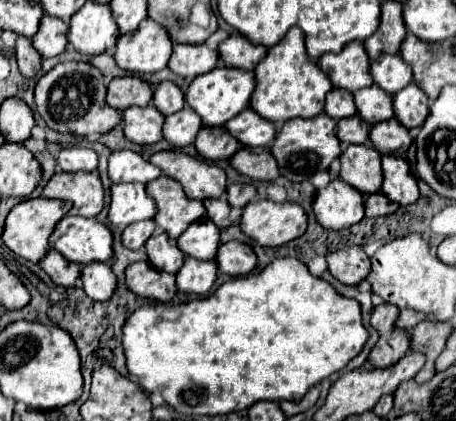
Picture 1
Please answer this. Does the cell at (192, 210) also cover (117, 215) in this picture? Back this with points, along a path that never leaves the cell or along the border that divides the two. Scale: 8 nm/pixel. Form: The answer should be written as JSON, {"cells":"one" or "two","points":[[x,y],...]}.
{"cells":"two","points":[[146,184],[146,191],[148,192],[148,195],[150,195],[150,197],[154,199],[159,209],[158,214],[154,217],[154,220]]}

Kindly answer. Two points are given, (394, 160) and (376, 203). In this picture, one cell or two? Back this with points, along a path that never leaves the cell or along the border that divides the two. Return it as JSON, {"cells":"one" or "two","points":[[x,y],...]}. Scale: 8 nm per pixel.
{"cells":"two","points":[[381,192],[384,193],[386,197],[389,197],[392,201],[399,203],[401,206]]}

